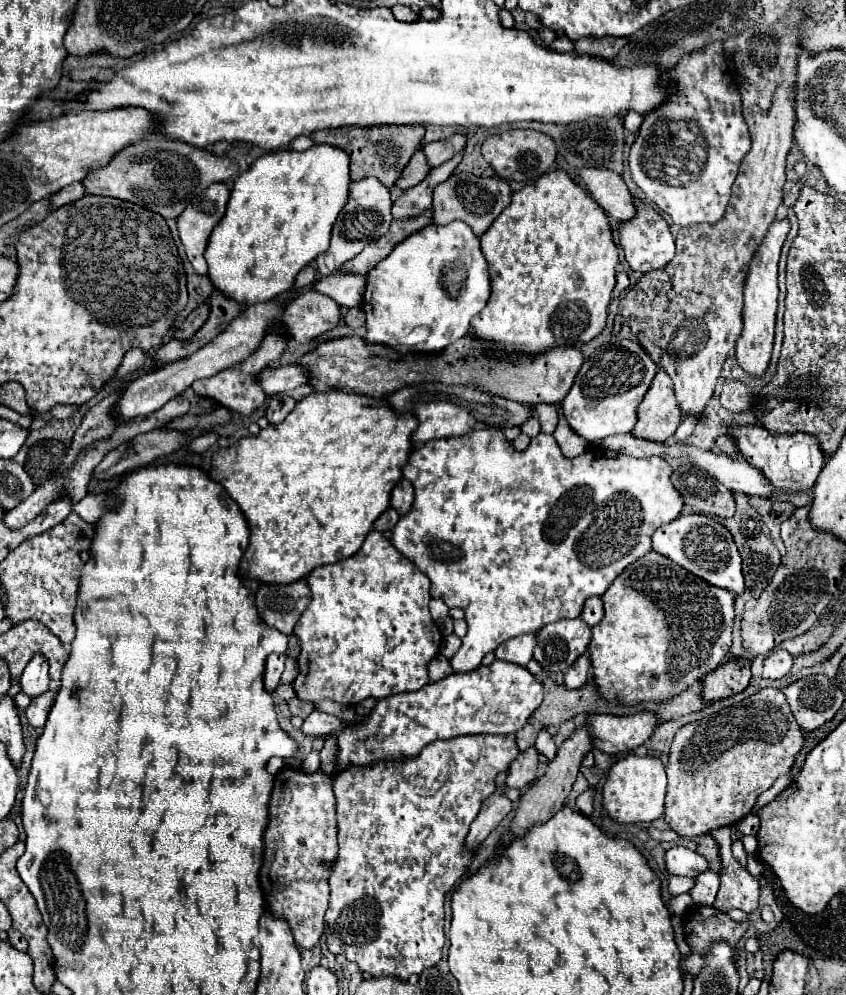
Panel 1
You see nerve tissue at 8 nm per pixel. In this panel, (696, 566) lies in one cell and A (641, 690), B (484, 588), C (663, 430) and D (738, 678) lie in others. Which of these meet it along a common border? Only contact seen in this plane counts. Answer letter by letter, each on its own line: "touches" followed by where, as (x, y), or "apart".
A: touches (693, 572)
B: touches (659, 527)
C: apart
D: apart

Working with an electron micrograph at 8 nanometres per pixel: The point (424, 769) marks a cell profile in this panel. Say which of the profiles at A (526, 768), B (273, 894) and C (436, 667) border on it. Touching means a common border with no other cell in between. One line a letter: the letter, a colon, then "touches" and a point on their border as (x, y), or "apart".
A: touches (511, 761)
B: touches (336, 821)
C: apart

